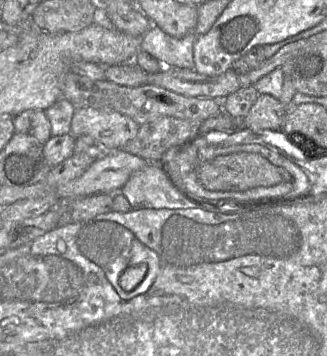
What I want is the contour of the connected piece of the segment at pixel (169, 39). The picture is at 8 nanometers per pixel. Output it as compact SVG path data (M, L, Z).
M151 25L141 37L140 50L149 53L163 67L180 67L195 70L193 46L199 36L193 31L184 37L175 38L159 27Z

